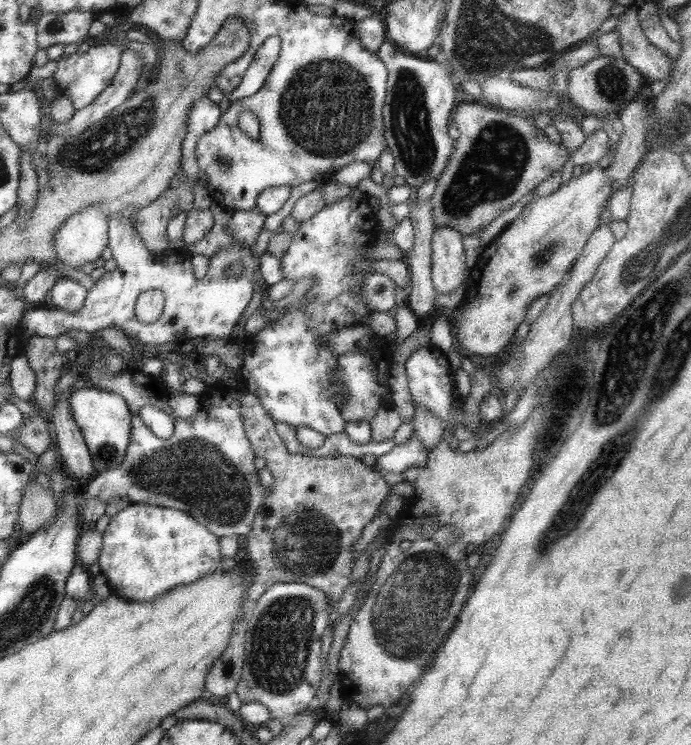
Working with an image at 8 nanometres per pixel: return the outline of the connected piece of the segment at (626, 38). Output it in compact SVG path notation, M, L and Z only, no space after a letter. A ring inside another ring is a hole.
M634 4L628 6L615 28L621 42L620 56L638 70L645 82L668 81L671 74L669 56L645 37L639 23L638 9Z

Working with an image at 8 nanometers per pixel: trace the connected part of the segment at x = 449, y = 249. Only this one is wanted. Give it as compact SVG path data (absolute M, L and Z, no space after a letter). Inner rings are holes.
M435 226L431 242L431 279L437 294L450 294L469 276L463 238L452 226Z

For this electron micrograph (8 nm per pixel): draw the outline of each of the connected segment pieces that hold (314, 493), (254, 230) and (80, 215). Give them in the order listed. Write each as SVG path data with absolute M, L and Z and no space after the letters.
M246 395L243 397L241 404L239 406L239 415L241 416L243 425L245 426L245 433L248 437L248 441L250 442L252 451L254 451L255 456L260 458L264 458L264 462L266 462L265 467L270 470L272 476L274 477L274 484L267 489L266 496L262 501L260 508L257 510L257 515L254 517L253 525L251 526L251 531L246 535L246 554L248 555L249 563L249 572L250 572L250 582L248 585L248 590L245 593L245 601L243 602L243 606L245 612L241 619L235 624L233 628L233 635L230 637L228 641L227 647L223 650L223 653L217 658L216 661L212 663L212 666L208 669L208 674L205 678L205 690L211 692L212 694L216 694L216 696L222 696L222 701L224 700L227 694L230 694L235 690L236 685L239 683L242 669L243 669L243 660L245 659L245 638L246 638L246 629L248 626L247 616L250 614L250 611L254 608L255 602L266 592L270 586L276 584L278 582L302 582L306 583L307 586L312 586L317 590L320 590L324 593L332 602L335 614L335 608L337 608L338 601L342 598L342 594L344 594L344 590L350 583L350 574L352 574L352 568L354 568L354 562L356 562L356 558L360 552L355 553L352 551L354 542L360 538L362 534L362 530L364 530L364 526L368 524L375 516L378 514L378 510L380 510L380 506L386 500L386 496L388 492L390 492L391 485L384 481L384 477L376 471L374 467L369 467L362 463L361 459L354 458L352 456L331 456L330 458L320 458L319 456L314 456L312 454L292 454L290 451L287 451L282 440L280 439L280 433L278 424L274 422L268 416L266 409L260 404L260 401L257 399L257 396L254 398L253 396Z
M256 207L250 210L237 210L225 225L225 230L232 234L241 246L250 249L265 225L266 217L267 214L260 212Z
M97 204L73 214L55 234L58 262L80 269L98 260L109 241L108 227L109 219Z

